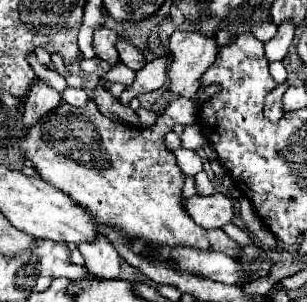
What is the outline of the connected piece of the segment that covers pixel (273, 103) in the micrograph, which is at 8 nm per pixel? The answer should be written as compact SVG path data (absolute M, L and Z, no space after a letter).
M288 82L280 84L278 88L274 88L268 96L266 96L266 104L264 104L264 116L270 122L278 122L284 116L284 108L282 108L282 94L288 90Z

